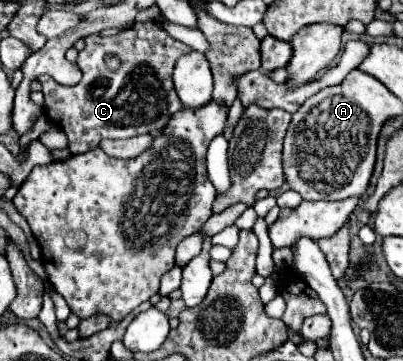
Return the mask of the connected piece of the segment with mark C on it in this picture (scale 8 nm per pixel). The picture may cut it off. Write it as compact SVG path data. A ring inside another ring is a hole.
M154 21L136 23L112 37L88 35L86 47L76 59L82 69L82 81L78 85L60 85L50 75L38 77L46 97L44 111L66 133L68 149L74 155L98 147L102 139L128 139L142 133L158 133L182 107L172 87L172 71L176 59L190 51L188 45L172 39ZM106 53L116 53L122 59L118 71L110 71L104 65Z

